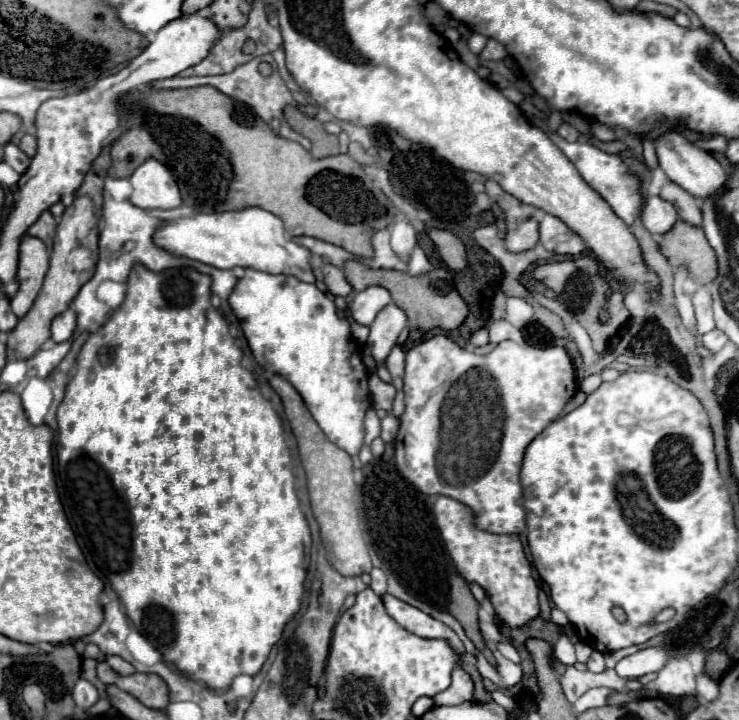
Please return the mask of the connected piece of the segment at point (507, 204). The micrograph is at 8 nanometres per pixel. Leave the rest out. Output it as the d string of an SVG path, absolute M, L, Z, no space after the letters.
M487 181L485 183L485 193L503 209L505 217L507 217L507 223L519 223L523 219L531 219L533 213L535 213L535 207L531 205L523 205L519 199L515 199L513 195L505 193L499 183L495 181Z

